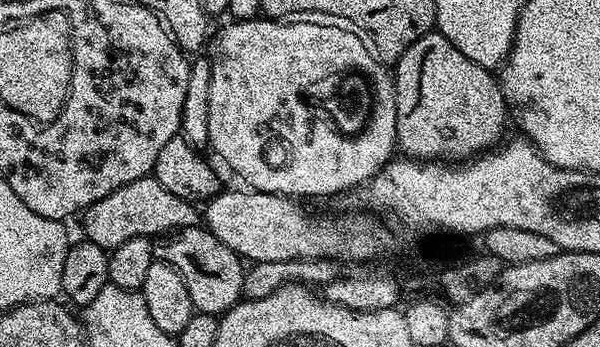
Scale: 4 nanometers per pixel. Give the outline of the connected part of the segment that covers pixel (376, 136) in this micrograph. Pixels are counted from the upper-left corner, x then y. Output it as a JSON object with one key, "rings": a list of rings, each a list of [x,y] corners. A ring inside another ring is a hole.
{"rings":[[[266,16],[243,21],[231,20],[216,36],[215,43],[214,38],[210,43],[209,146],[219,153],[220,160],[244,182],[240,182],[244,187],[266,194],[283,194],[286,198],[296,200],[327,198],[330,194],[339,194],[342,190],[357,185],[358,182],[366,183],[374,178],[392,161],[394,154],[391,153],[396,153],[397,96],[392,71],[375,57],[372,47],[354,29],[343,24],[326,26],[323,22],[326,21],[276,20]],[[348,72],[362,74],[371,85],[371,115],[363,126],[367,129],[367,138],[359,138],[359,142],[331,142],[331,138],[327,138],[327,142],[323,142],[323,166],[287,166],[287,170],[271,170],[271,166],[263,166],[263,142],[267,142],[267,134],[263,134],[263,130],[267,130],[267,125],[312,122],[317,114],[307,107],[303,90],[309,89],[322,78],[331,78],[334,74],[343,76]]]}

